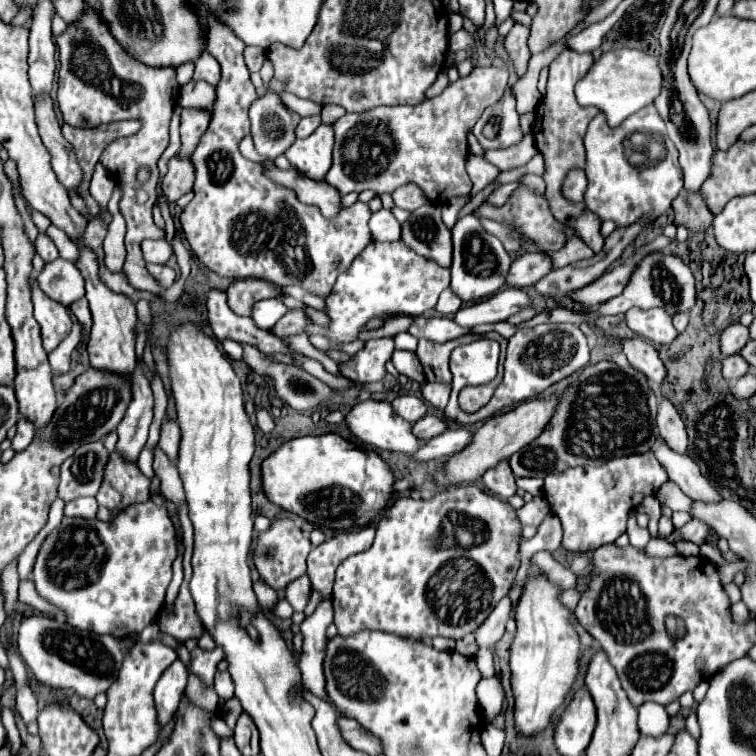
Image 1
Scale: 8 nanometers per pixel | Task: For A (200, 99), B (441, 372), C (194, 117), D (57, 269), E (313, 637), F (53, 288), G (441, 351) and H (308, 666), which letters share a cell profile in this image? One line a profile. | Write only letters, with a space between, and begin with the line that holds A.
A
B G
C
D F
E H

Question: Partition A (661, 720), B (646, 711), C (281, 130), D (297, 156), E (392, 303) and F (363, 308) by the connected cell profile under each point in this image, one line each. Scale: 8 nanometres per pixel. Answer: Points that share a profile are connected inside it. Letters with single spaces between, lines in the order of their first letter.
A B
C
D
E F

